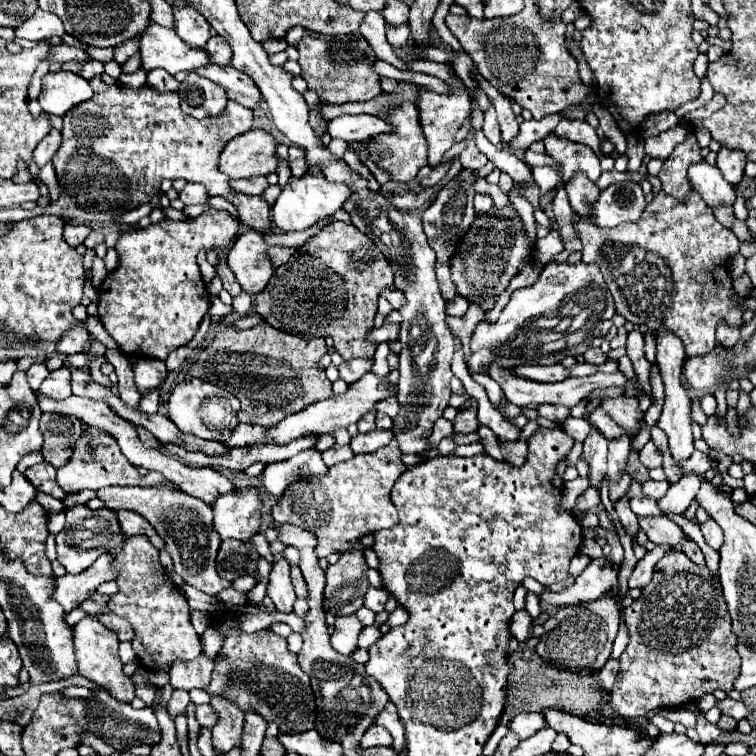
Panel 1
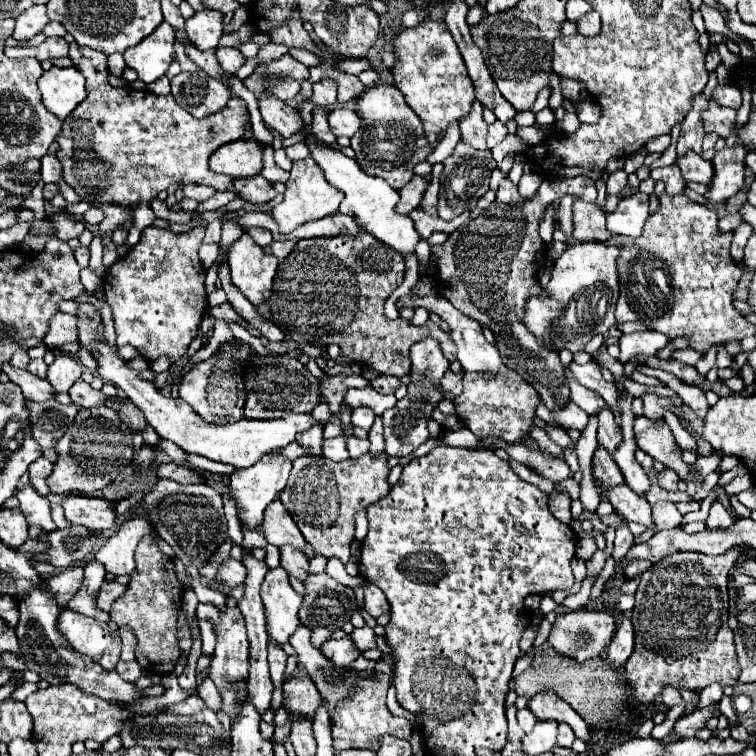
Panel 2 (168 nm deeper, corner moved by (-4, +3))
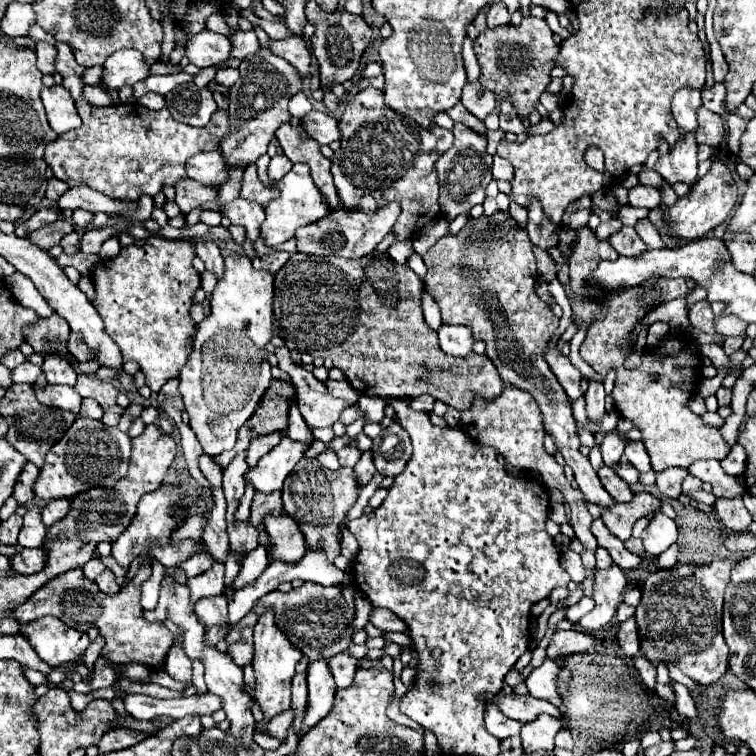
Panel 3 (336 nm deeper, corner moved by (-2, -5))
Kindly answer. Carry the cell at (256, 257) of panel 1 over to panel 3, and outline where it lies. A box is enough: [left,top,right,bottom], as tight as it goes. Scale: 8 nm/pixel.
[178,257,274,455]

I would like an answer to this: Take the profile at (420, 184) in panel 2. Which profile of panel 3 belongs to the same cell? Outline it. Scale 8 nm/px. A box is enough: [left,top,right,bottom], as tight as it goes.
[296,203,400,259]

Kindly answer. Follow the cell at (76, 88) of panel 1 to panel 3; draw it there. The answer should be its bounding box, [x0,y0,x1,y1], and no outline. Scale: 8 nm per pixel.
[42,85,80,135]

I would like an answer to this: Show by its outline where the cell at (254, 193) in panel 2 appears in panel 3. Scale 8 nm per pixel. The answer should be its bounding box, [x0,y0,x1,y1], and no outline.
[222,199,264,241]

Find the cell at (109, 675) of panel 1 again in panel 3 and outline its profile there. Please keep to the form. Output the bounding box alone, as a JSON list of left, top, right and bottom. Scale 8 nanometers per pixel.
[20,617,90,667]

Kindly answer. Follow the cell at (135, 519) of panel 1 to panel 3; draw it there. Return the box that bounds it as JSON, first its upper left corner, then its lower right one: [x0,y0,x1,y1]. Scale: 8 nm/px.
[42,499,70,525]

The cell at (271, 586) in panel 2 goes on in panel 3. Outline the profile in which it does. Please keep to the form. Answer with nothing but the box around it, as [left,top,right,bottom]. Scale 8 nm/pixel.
[252,611,302,733]

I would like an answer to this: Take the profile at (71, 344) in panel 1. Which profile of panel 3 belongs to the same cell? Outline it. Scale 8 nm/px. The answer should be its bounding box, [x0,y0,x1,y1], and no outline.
[24,315,70,355]

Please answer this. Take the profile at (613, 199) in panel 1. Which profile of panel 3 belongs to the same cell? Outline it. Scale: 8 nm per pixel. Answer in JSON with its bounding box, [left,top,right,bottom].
[608,227,646,257]

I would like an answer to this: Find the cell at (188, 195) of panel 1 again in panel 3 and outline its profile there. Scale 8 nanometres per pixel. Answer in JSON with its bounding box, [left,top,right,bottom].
[174,179,218,215]

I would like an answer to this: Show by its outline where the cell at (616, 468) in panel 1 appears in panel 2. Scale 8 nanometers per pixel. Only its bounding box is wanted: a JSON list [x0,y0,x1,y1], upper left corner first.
[598,409,622,453]

